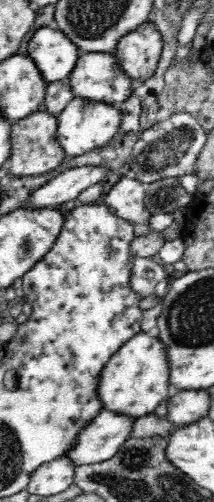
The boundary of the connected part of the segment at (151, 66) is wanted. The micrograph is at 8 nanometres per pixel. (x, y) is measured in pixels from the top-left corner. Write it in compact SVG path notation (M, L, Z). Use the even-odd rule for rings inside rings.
M143 23L119 40L115 55L119 57L121 67L133 80L139 81L155 74L163 46L163 37L155 24Z

